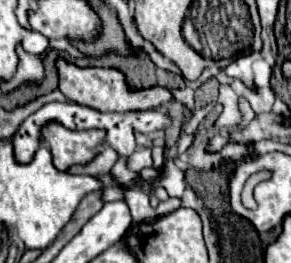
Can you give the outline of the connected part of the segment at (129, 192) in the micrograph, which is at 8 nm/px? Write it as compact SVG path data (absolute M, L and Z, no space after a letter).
M126 188L126 204L130 208L130 214L134 218L134 222L154 222L158 220L156 210L150 204L150 196L136 190L136 188Z

